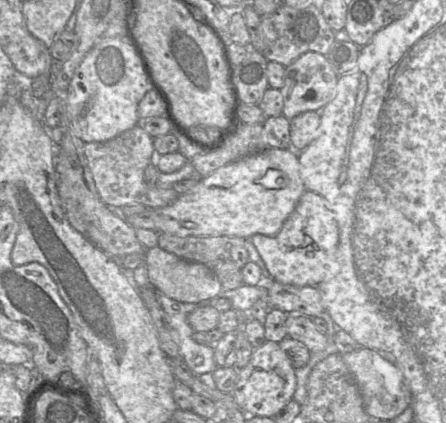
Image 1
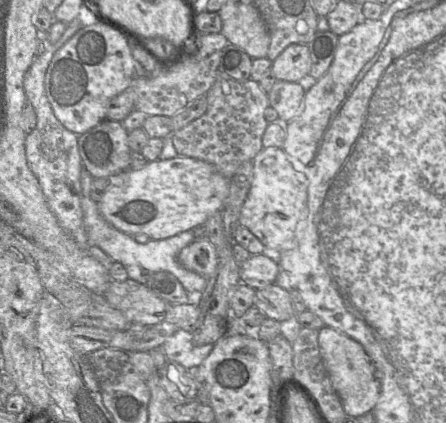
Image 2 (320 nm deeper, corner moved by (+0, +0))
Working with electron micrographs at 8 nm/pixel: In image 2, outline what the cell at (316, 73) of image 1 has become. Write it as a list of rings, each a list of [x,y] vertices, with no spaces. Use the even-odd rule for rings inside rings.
[[[291,44],[272,62],[271,69],[278,81],[297,83],[309,79],[310,67],[308,46]]]

